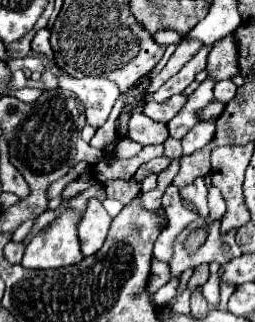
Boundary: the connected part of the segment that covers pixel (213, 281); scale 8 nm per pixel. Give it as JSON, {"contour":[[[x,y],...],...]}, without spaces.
{"contour":[[[211,262],[209,268],[211,271],[209,280],[202,286],[203,295],[209,304],[218,305],[220,293],[217,271],[219,270],[219,264],[217,262]]]}

